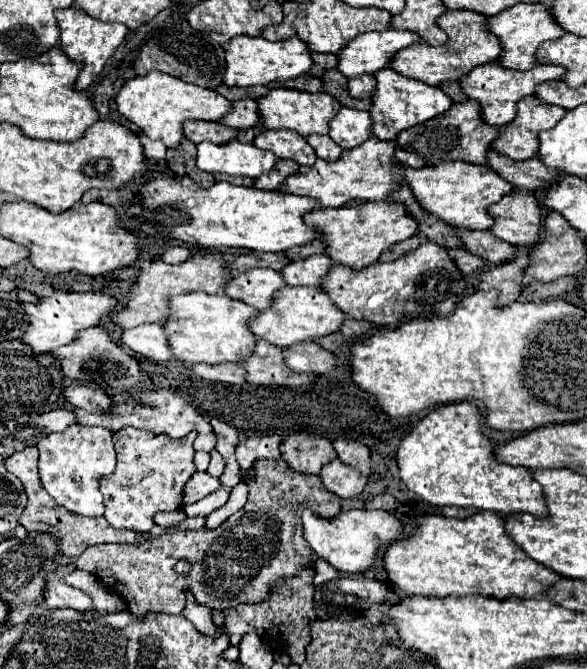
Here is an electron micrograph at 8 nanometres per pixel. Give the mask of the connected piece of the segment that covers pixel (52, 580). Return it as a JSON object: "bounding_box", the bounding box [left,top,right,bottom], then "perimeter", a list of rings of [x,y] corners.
{"bounding_box":[43,573,93,611],"perimeter":[[[49,573],[49,577],[45,577],[45,601],[43,603],[49,609],[67,609],[67,607],[77,609],[77,611],[93,609],[93,603],[91,603],[89,595],[85,595],[79,589],[69,587],[55,573]]]}

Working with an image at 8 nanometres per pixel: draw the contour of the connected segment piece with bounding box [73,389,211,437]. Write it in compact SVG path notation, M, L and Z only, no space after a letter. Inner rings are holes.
M157 389L157 391L143 391L137 395L127 395L127 393L113 395L111 393L109 397L111 397L109 413L87 413L83 409L73 409L77 415L77 423L81 423L85 427L105 427L111 433L119 431L125 425L131 425L131 427L145 429L151 433L165 433L169 437L185 437L191 431L197 431L197 433L207 433L207 429L211 431L211 427L199 415L199 411L195 407L191 407L185 399L175 395L173 391Z

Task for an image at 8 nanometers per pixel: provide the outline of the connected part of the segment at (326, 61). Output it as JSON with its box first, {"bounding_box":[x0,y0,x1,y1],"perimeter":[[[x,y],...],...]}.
{"bounding_box":[309,53,337,77],"perimeter":[[[311,53],[313,57],[313,69],[309,71],[313,77],[321,77],[327,69],[337,67],[337,55],[331,53]]]}

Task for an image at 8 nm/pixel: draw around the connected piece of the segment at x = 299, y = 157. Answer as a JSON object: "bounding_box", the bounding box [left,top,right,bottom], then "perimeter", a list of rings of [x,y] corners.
{"bounding_box":[253,129,317,165],"perimeter":[[[289,129],[259,131],[253,145],[259,149],[265,149],[265,151],[271,151],[277,159],[291,159],[299,165],[313,165],[317,161],[317,155],[307,145],[305,137],[301,137],[299,133],[293,133]]]}

